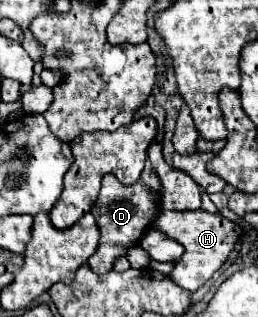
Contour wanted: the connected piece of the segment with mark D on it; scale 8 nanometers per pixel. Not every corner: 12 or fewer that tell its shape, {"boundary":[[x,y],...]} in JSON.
{"boundary":[[103,176],[91,206],[99,246],[87,260],[109,272],[161,208],[141,180]]}

